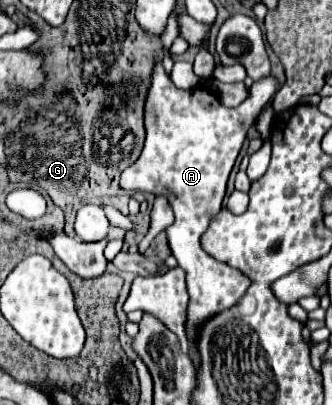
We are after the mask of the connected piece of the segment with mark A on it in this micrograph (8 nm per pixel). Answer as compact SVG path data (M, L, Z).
M157 63L153 71L151 89L145 103L145 129L147 139L141 157L121 173L121 187L133 191L149 191L153 195L165 195L175 211L175 223L165 231L171 251L179 261L179 267L187 273L189 289L189 307L187 307L187 339L189 355L199 371L199 351L197 341L201 327L239 303L245 291L251 285L251 279L241 271L211 259L201 249L201 235L209 225L211 215L221 209L229 173L235 165L239 149L245 141L247 129L251 127L255 115L263 105L277 93L279 79L267 75L253 83L251 95L247 101L235 109L223 107L215 95L203 89L177 89L171 79L165 75L163 65Z

